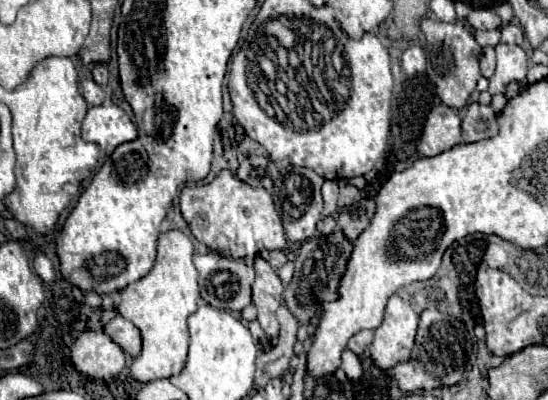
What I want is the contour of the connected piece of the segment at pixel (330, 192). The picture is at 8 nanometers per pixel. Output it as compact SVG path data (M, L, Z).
M325 181L323 183L323 201L325 201L323 217L331 217L337 213L337 195L339 195L337 181Z

